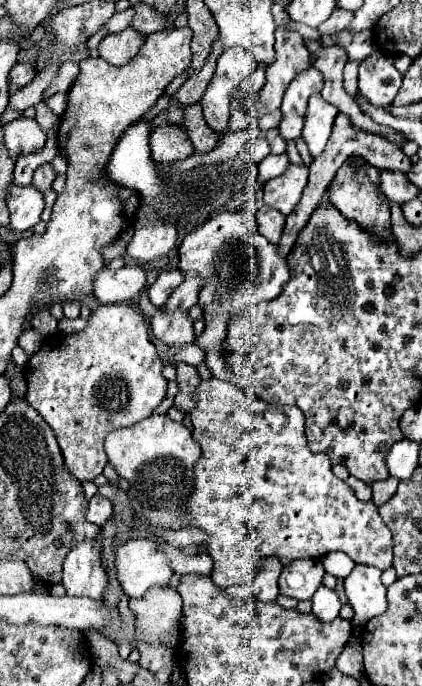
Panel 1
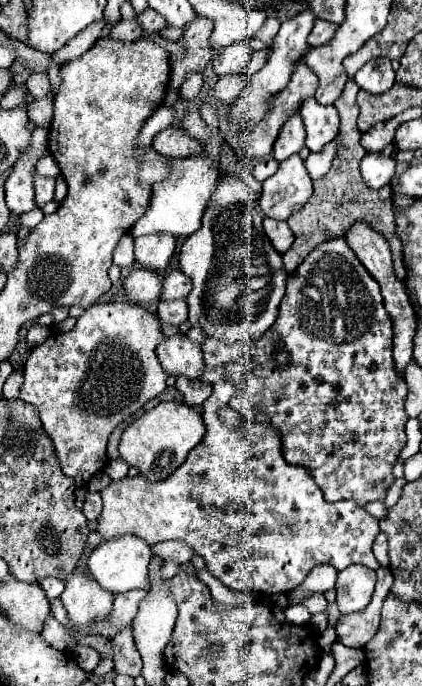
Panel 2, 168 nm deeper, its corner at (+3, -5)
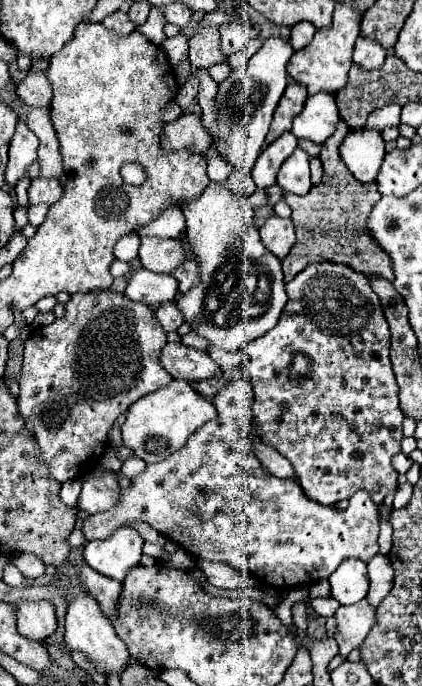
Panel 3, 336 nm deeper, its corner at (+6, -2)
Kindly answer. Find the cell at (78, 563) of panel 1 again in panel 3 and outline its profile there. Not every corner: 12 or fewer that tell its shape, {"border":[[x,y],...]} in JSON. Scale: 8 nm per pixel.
{"border":[[88,592],[68,602],[64,642],[122,668],[126,644]]}

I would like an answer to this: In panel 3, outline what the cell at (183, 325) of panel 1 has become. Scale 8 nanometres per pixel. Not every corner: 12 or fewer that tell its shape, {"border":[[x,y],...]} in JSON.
{"border":[[172,342],[160,364],[172,378],[206,380],[218,364],[206,352]]}

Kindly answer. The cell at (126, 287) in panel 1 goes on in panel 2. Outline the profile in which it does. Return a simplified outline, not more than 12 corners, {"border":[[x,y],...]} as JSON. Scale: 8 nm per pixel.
{"border":[[133,269],[123,281],[137,305],[159,301],[163,277],[149,269]]}

